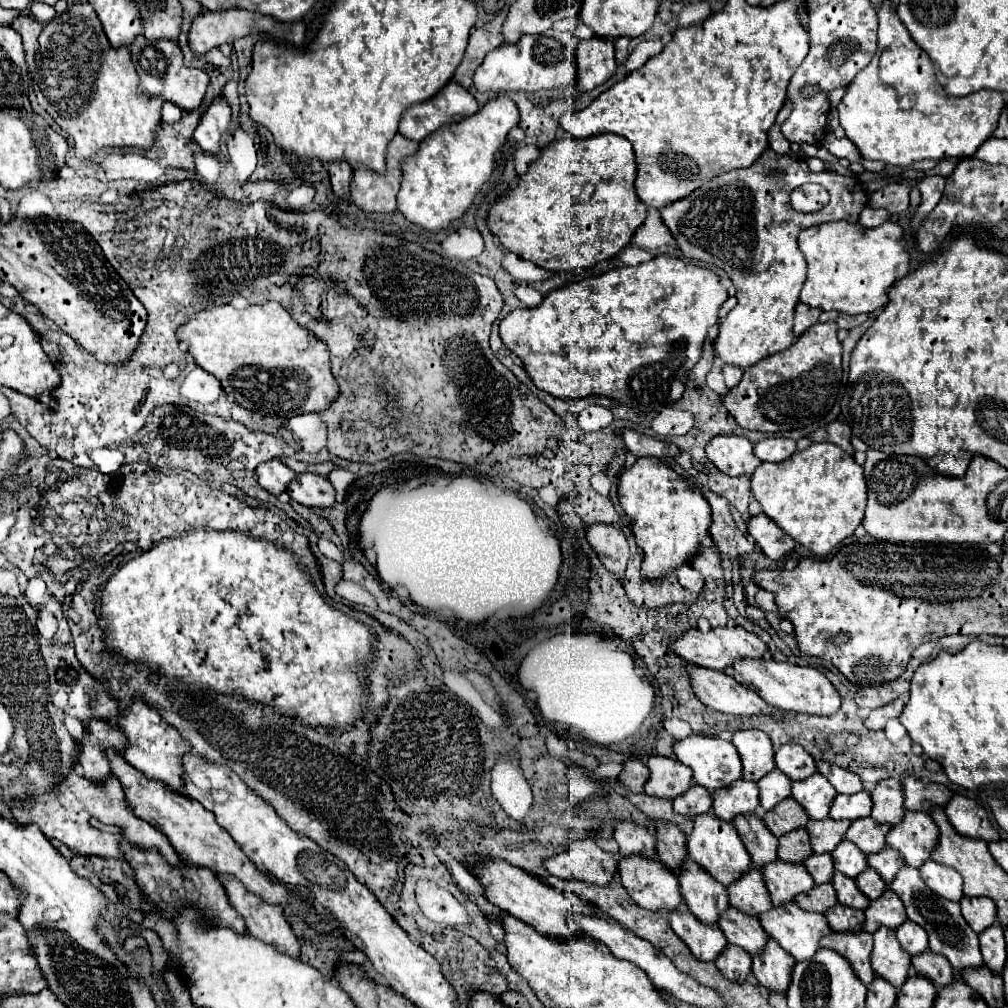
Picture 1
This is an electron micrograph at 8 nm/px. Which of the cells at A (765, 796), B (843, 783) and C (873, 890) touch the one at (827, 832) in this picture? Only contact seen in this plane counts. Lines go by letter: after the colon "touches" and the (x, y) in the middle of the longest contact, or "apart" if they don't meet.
A: apart
B: apart
C: apart

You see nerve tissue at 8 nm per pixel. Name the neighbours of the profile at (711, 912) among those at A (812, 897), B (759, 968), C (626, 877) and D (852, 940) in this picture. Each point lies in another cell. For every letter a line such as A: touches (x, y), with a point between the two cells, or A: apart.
A: apart
B: apart
C: touches (679, 889)
D: apart

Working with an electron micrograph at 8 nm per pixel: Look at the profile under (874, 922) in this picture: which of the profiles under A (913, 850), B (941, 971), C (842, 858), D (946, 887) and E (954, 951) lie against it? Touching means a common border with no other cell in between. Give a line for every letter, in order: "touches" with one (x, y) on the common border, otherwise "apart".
A: apart
B: apart
C: apart
D: apart
E: touches (901, 900)

